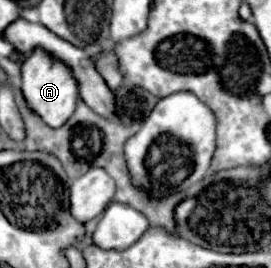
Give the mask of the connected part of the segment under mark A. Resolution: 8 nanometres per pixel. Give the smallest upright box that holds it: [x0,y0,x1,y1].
[21,47,79,127]

